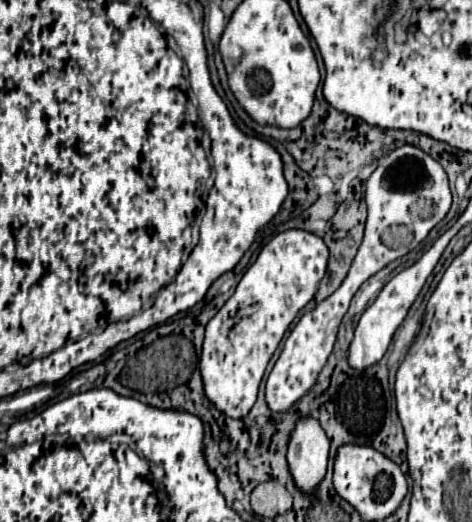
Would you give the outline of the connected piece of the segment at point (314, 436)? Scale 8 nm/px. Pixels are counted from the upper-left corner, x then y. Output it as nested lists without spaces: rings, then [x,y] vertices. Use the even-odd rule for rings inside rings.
[[[302,416],[296,420],[288,442],[288,464],[302,492],[312,494],[322,482],[328,464],[328,448],[328,436],[316,418]]]

